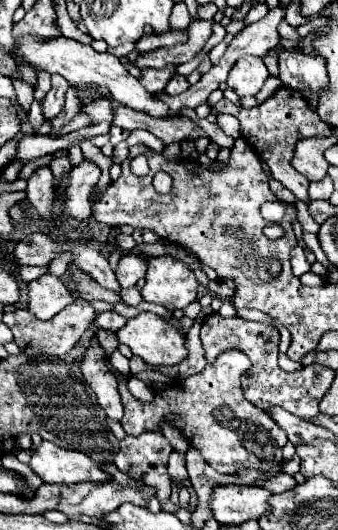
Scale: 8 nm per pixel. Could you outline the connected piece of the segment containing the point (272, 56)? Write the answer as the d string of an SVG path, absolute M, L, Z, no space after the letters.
M281 43L273 49L273 51L269 51L265 57L263 57L263 61L265 61L265 65L267 65L267 69L269 69L269 73L273 75L273 77L277 77L277 53L283 53L283 51L287 51Z

